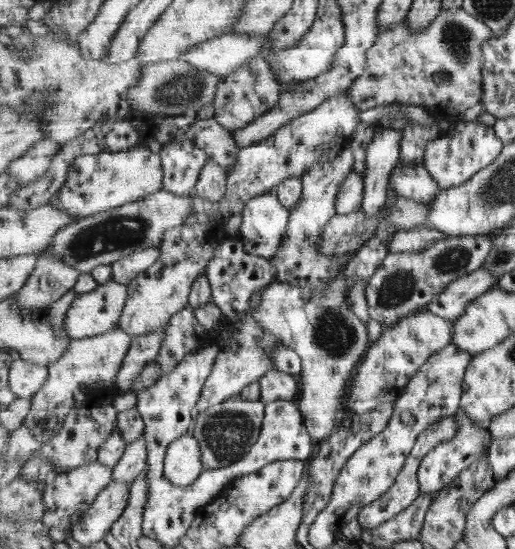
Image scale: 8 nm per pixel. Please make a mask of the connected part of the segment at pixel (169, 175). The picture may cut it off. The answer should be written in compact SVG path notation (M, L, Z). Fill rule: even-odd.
M184 139L162 146L159 154L164 169L163 189L177 195L193 194L209 159L207 152L194 141Z

